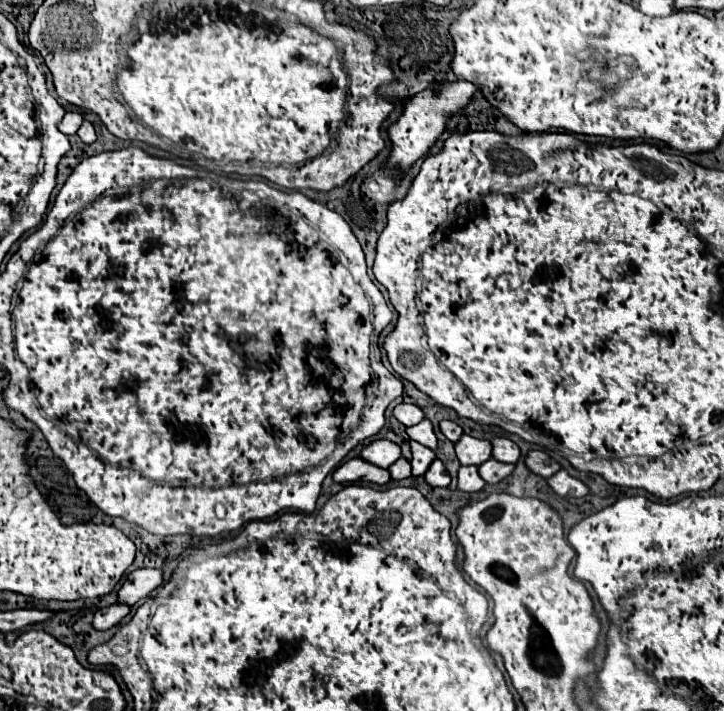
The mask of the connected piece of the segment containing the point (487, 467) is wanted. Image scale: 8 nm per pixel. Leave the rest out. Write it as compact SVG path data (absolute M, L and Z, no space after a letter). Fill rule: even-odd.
M488 459L486 463L482 463L478 467L478 471L480 471L480 477L486 483L498 483L498 481L502 481L504 477L508 477L514 471L514 465L512 463L506 465L506 463L498 463L494 459Z

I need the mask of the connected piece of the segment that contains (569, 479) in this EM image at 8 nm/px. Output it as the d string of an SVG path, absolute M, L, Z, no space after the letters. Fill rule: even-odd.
M560 469L556 475L552 475L552 477L548 479L548 485L550 485L558 495L562 495L562 497L566 497L566 495L570 495L570 497L584 497L584 495L588 495L588 491L590 491L586 483L582 483L580 479L568 475L566 469Z

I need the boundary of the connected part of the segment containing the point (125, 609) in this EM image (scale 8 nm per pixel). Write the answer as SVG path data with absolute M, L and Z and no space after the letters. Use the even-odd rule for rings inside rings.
M114 603L114 605L108 605L104 609L98 609L96 615L94 615L94 627L104 631L104 629L110 629L114 625L118 625L126 615L130 613L130 605L126 603Z

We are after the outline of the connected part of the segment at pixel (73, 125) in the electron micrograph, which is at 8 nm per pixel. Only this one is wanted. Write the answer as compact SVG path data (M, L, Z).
M68 111L68 113L64 115L64 119L60 121L58 129L60 129L62 133L66 133L66 135L74 135L74 133L80 129L80 125L82 125L82 115L80 115L80 113L74 113L74 111Z

